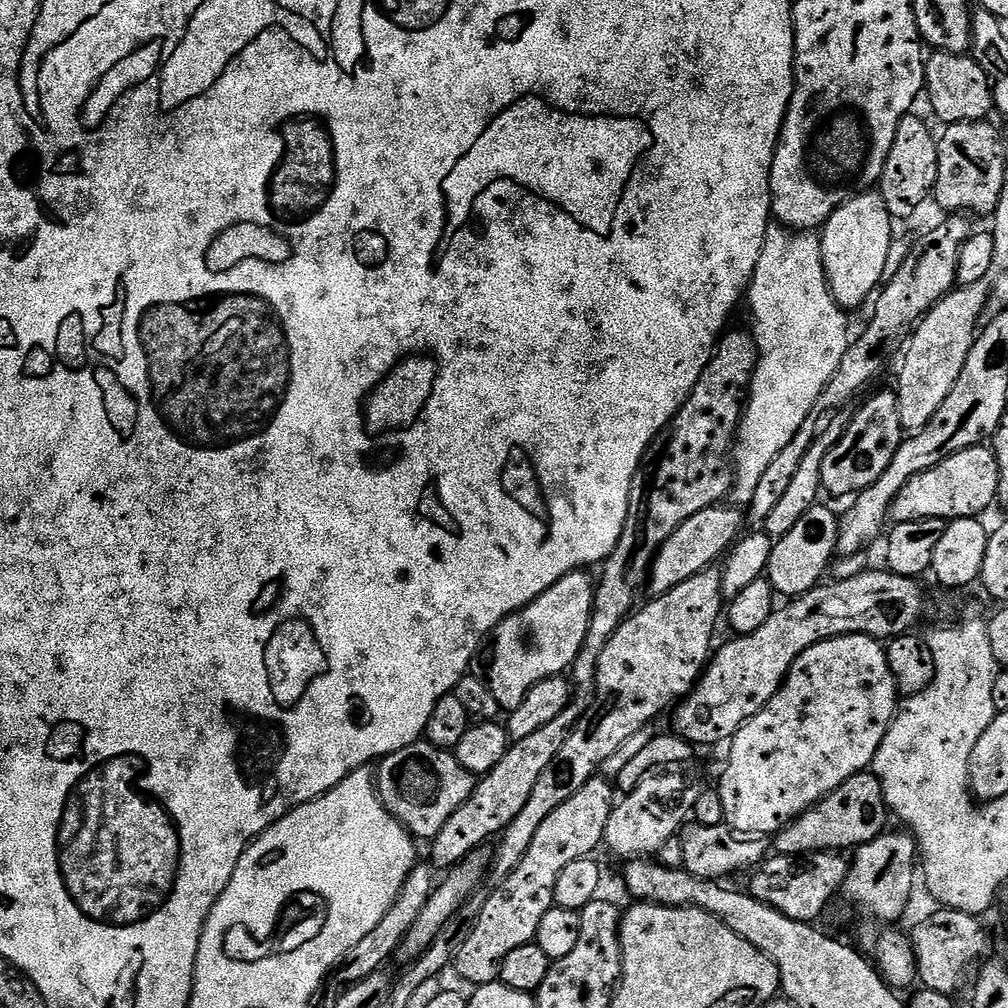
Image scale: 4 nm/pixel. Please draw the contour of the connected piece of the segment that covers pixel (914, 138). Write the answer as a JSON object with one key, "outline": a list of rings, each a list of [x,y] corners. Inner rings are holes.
{"outline":[[[906,115],[902,122],[898,122],[898,130],[894,134],[890,154],[886,154],[886,166],[882,166],[878,185],[882,202],[886,202],[886,210],[896,222],[910,219],[930,200],[938,182],[938,136],[928,129],[922,117],[916,115]]]}

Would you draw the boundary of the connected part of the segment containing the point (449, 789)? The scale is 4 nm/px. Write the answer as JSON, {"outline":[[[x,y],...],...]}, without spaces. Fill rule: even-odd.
{"outline":[[[417,742],[385,756],[379,761],[377,768],[380,769],[375,769],[374,783],[382,806],[420,842],[431,842],[436,837],[438,830],[446,826],[450,814],[454,814],[454,810],[458,810],[458,806],[462,806],[462,802],[466,802],[466,798],[474,794],[478,779],[474,773],[466,770],[466,766],[462,766],[462,762],[458,762],[456,755],[449,749],[436,748],[427,742]]]}

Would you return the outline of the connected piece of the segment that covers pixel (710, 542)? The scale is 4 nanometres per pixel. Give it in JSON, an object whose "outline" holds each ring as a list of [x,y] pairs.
{"outline":[[[713,506],[694,514],[694,518],[686,518],[686,522],[682,522],[682,526],[678,526],[678,530],[674,530],[672,537],[661,546],[652,560],[650,588],[652,584],[653,597],[674,590],[674,586],[694,578],[694,574],[698,574],[703,568],[713,567],[740,539],[742,535],[740,527],[745,527],[745,517],[739,507],[724,507]]]}

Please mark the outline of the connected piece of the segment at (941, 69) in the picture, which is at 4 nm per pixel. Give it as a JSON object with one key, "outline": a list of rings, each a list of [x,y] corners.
{"outline":[[[933,51],[924,65],[926,100],[932,103],[932,112],[941,120],[941,125],[961,124],[975,120],[987,121],[993,115],[992,84],[987,74],[971,55],[959,52]]]}

